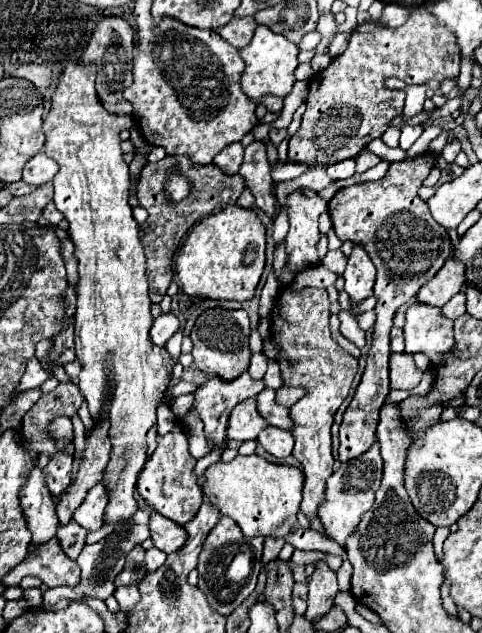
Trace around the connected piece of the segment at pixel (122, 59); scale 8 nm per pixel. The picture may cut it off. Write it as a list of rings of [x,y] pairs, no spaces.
[[[104,17],[100,19],[84,55],[82,63],[94,63],[96,65],[96,93],[100,103],[104,103],[106,111],[112,111],[114,115],[130,115],[132,105],[124,99],[124,89],[132,85],[132,67],[136,57],[136,45],[134,45],[134,31],[128,21],[120,17]]]

